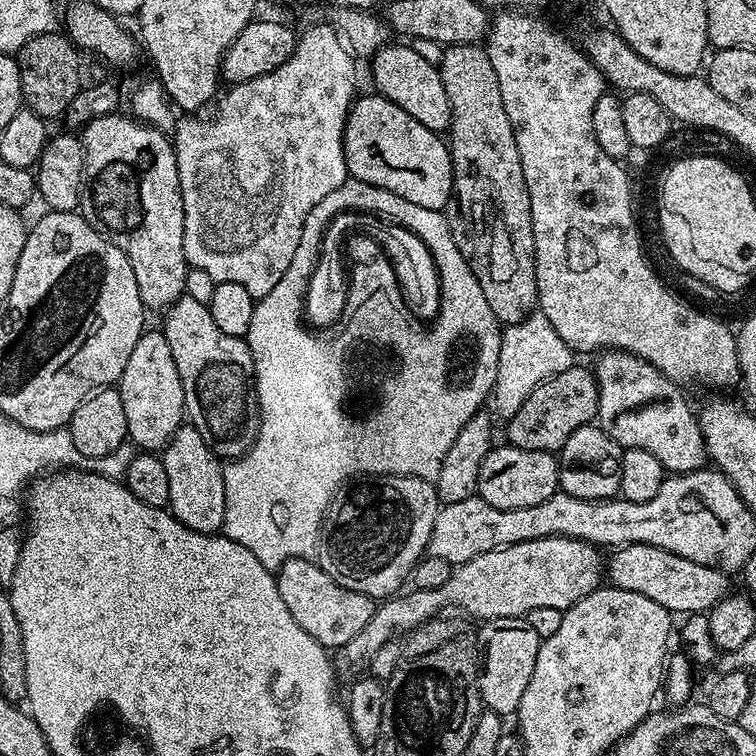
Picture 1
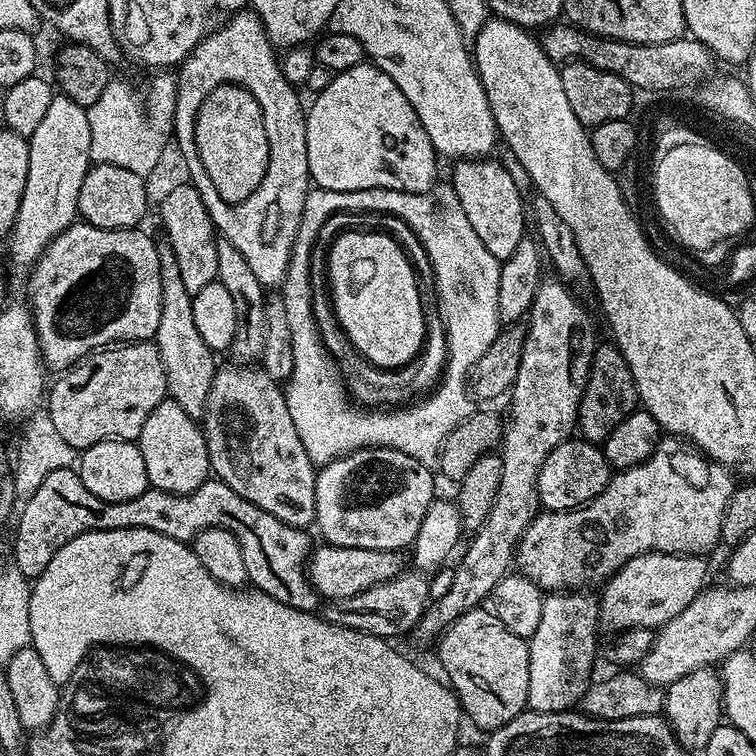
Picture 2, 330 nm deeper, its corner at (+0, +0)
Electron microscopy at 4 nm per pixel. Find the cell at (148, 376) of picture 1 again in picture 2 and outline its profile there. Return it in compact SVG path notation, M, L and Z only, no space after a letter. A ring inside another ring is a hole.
M165 398L150 410L150 418L142 426L139 438L142 459L146 462L146 478L149 485L170 494L190 494L210 479L212 463L208 457L208 443L203 427L178 406L171 398Z

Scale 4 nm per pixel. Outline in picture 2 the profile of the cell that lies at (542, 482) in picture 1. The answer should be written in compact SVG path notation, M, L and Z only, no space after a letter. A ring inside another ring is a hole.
M569 438L561 442L556 449L550 451L549 456L540 466L540 473L537 474L535 488L537 498L541 505L550 512L570 512L574 508L581 508L584 504L589 504L595 496L602 494L604 487L608 485L610 479L610 465L608 459L604 457L603 451L597 445L591 444L589 440L583 438Z

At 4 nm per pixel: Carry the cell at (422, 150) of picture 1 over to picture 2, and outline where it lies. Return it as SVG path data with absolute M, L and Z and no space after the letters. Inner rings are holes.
M365 62L354 66L345 72L337 72L331 77L332 81L321 90L313 102L312 108L307 109L304 125L306 126L306 154L308 155L308 174L311 183L317 188L334 190L335 192L357 192L358 190L370 190L371 188L385 188L386 190L398 190L399 192L429 192L437 183L436 163L438 157L430 138L426 138L426 130L422 130L422 122L418 122L418 114L414 114L414 106L406 102L406 94L398 90L398 85L394 83L394 78L386 74L382 69L376 67L371 62Z

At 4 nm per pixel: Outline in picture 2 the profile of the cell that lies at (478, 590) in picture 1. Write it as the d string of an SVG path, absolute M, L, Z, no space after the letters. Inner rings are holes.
M671 434L665 435L660 443L657 444L656 449L650 454L648 460L633 468L617 471L609 479L608 485L602 490L602 494L595 496L589 504L584 504L581 508L574 508L570 512L544 510L537 514L530 522L530 526L526 526L519 544L516 545L515 567L518 569L519 575L530 578L542 590L584 590L592 586L588 584L598 583L597 585L599 585L601 582L607 581L608 577L613 576L619 568L626 566L626 562L630 562L630 558L634 558L638 554L646 554L647 552L673 552L676 556L708 554L708 551L715 544L719 545L721 543L722 514L726 514L726 502L730 498L734 487L732 479L734 479L734 476L729 469L725 468L723 464L716 463L715 460L706 458L695 444L689 444L687 440L677 438Z

